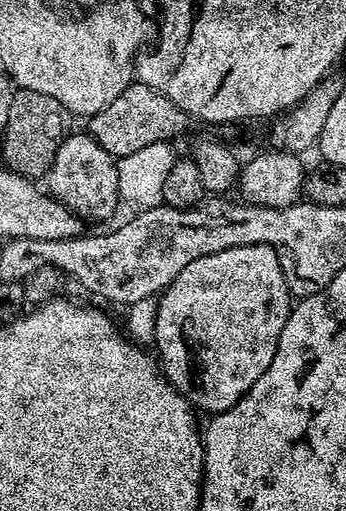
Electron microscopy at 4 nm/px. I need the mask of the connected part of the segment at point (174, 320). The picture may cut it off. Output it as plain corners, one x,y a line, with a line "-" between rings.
267,244
236,246
188,262
166,291
158,296
156,326
152,339
158,343
160,368
167,380
199,413
228,410
268,370
276,354
280,330
288,322
292,307
288,273
280,266
276,250

